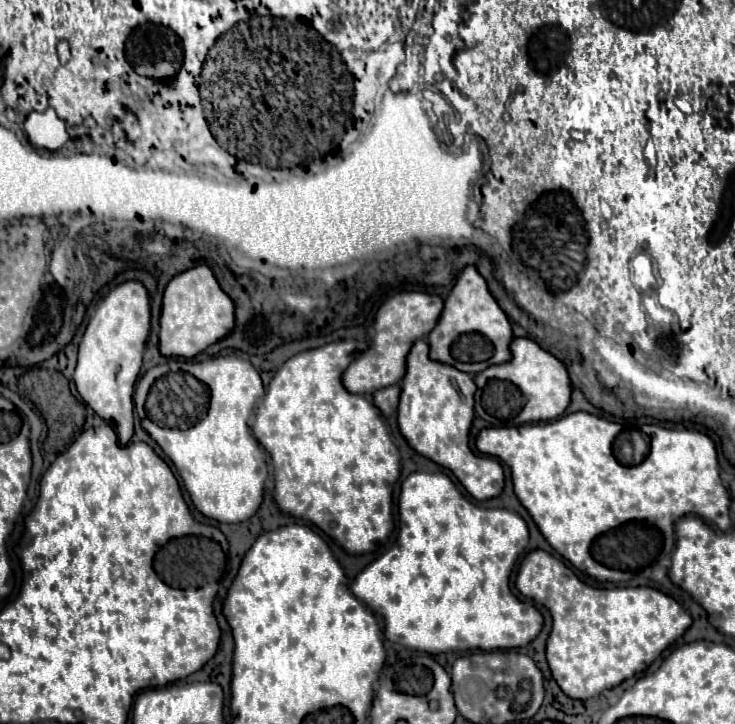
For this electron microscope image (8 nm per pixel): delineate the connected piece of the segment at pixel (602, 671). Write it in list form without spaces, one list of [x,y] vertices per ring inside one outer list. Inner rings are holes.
[[[535,549],[525,555],[519,565],[515,587],[527,599],[539,601],[547,607],[553,619],[553,629],[547,639],[547,663],[553,679],[561,691],[571,699],[589,699],[605,689],[611,689],[635,673],[645,671],[661,651],[681,637],[691,625],[689,613],[665,593],[651,587],[591,587],[583,583],[563,561],[555,559],[547,551]]]

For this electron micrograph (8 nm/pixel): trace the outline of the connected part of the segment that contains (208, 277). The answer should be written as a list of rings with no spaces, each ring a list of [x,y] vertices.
[[[197,265],[175,275],[165,287],[159,319],[159,351],[165,357],[195,357],[209,345],[227,337],[233,325],[233,301],[221,291],[211,269],[207,265]]]

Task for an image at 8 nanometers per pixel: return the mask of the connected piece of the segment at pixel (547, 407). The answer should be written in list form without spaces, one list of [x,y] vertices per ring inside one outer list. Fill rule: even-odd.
[[[513,339],[511,345],[513,359],[501,365],[491,365],[479,375],[475,375],[475,415],[483,421],[487,421],[493,427],[509,427],[509,425],[523,425],[533,421],[551,421],[557,419],[571,399],[571,381],[561,361],[557,361],[551,353],[543,351],[535,341],[531,339]]]

